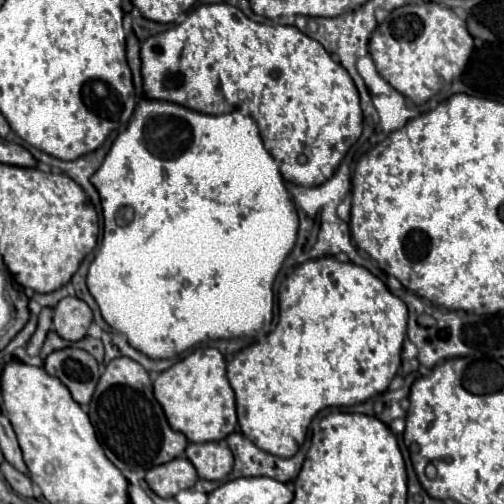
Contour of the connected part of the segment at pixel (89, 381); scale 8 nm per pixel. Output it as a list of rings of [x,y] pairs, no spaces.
[[[78,347],[52,351],[44,361],[44,369],[52,377],[58,377],[82,407],[90,403],[100,371],[96,359],[88,351]]]

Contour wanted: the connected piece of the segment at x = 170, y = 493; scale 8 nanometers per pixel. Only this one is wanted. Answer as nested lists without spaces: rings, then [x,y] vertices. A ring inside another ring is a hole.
[[[186,455],[172,459],[170,463],[152,467],[146,473],[146,483],[158,497],[174,497],[182,489],[190,489],[198,481],[198,473],[194,465],[186,459]]]

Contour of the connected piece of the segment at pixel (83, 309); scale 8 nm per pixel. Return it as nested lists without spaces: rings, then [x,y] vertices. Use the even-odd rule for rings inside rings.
[[[64,297],[54,307],[54,329],[68,341],[78,341],[86,335],[92,323],[90,307],[78,297]]]

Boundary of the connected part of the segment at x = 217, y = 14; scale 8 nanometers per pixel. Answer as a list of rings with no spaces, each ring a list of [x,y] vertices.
[[[227,3],[199,5],[196,9],[192,9],[192,11],[188,11],[188,13],[181,16],[179,21],[171,27],[172,29],[169,28],[164,33],[148,37],[142,43],[142,51],[140,51],[142,79],[144,79],[144,95],[148,99],[162,99],[162,101],[178,103],[178,105],[184,105],[188,109],[194,109],[194,111],[200,111],[200,113],[210,113],[210,115],[230,113],[232,109],[238,109],[244,115],[250,115],[256,121],[260,133],[262,133],[264,146],[272,153],[274,159],[280,161],[280,177],[284,181],[284,187],[286,187],[286,182],[302,185],[302,187],[314,187],[314,185],[322,185],[324,181],[328,181],[334,175],[334,171],[340,165],[342,157],[358,141],[358,137],[362,133],[362,109],[360,109],[358,91],[356,91],[350,75],[346,75],[346,69],[340,63],[336,63],[318,41],[306,37],[295,26],[273,24],[269,20],[257,23],[246,17],[240,9],[236,9],[236,7]]]

